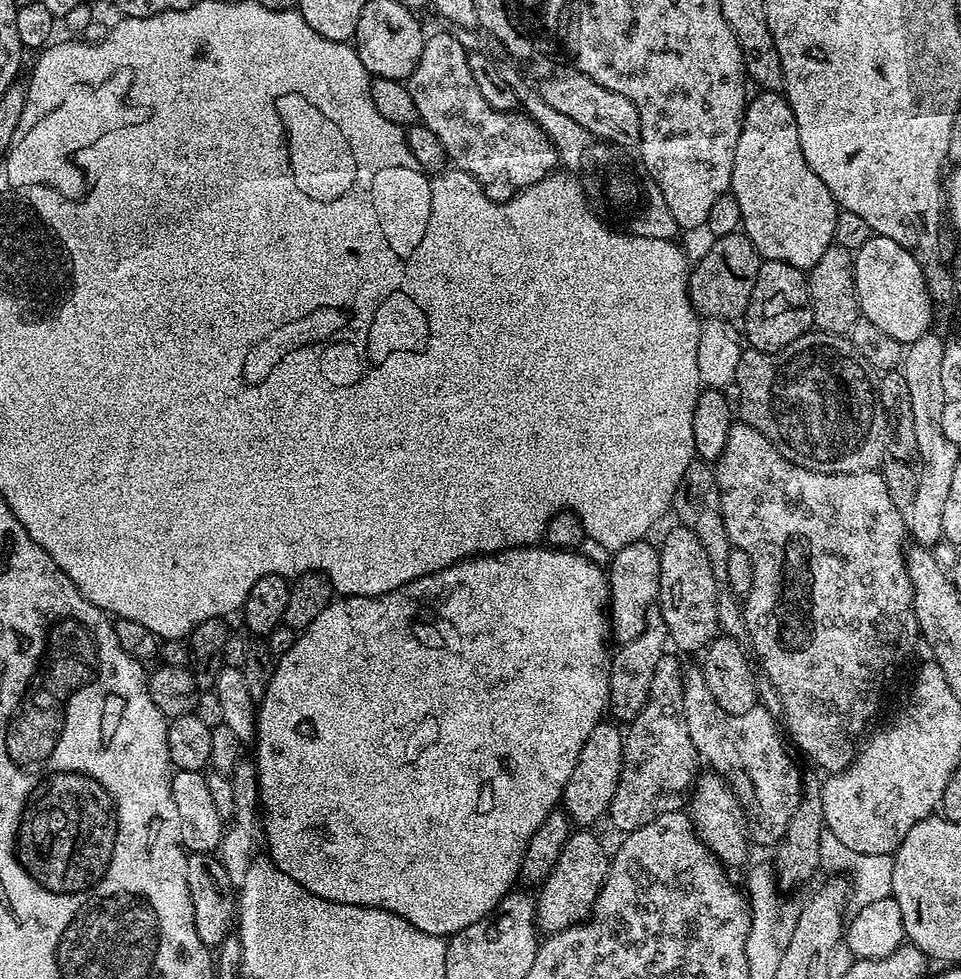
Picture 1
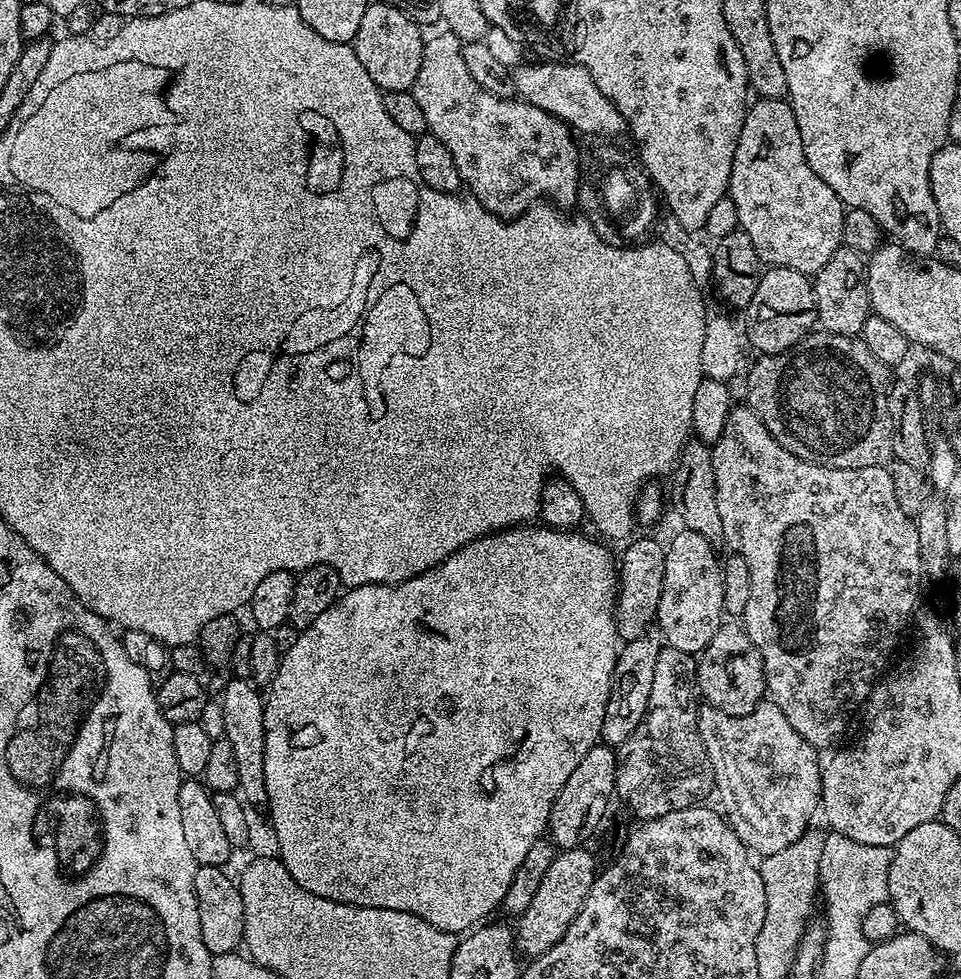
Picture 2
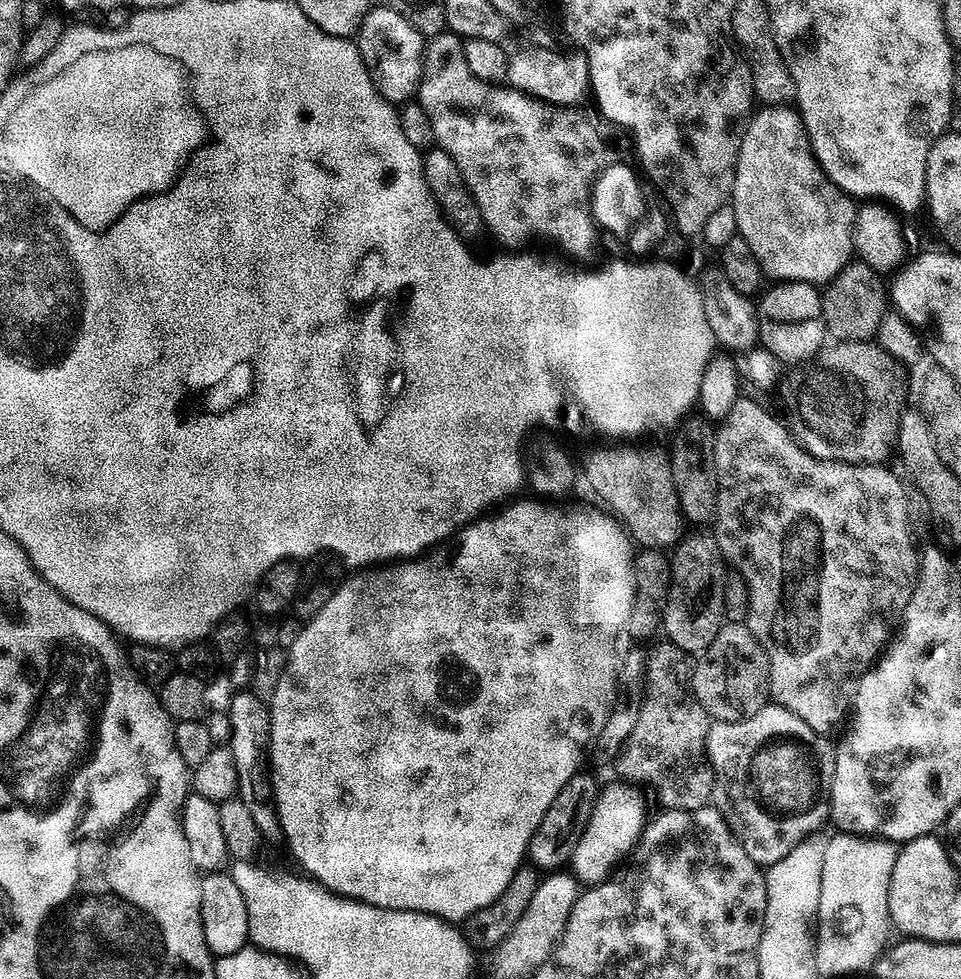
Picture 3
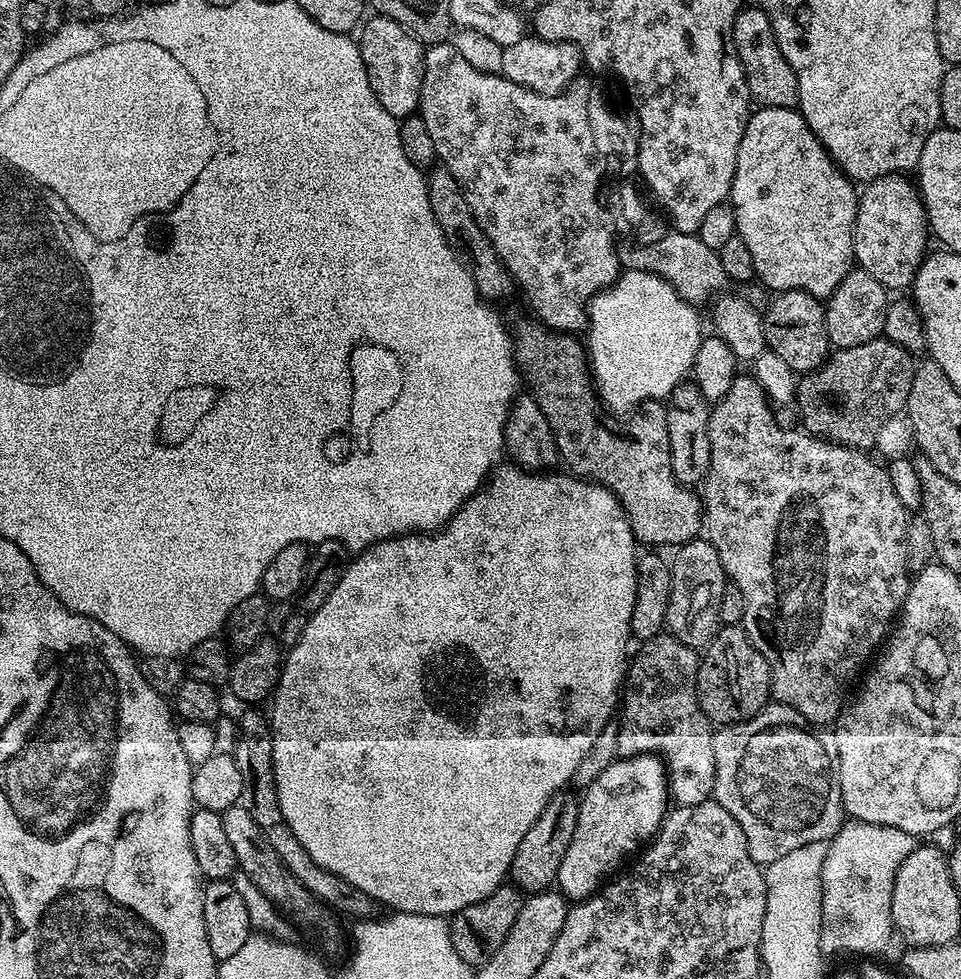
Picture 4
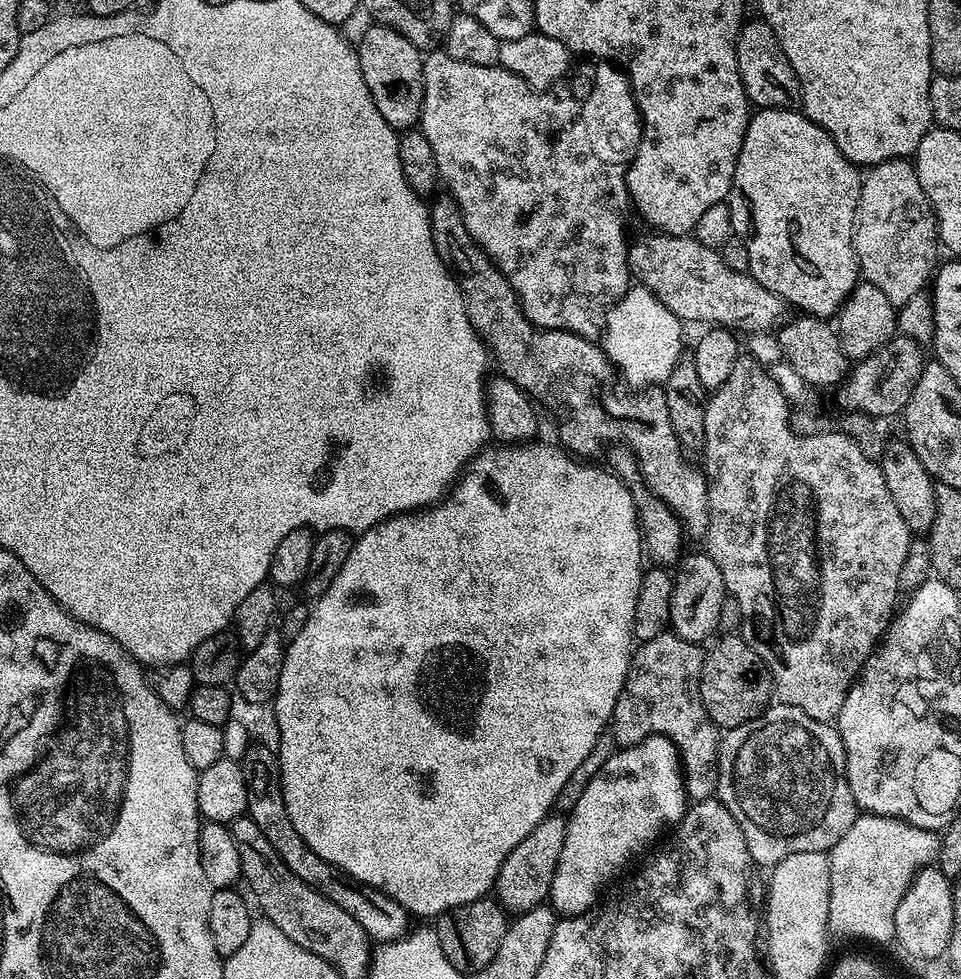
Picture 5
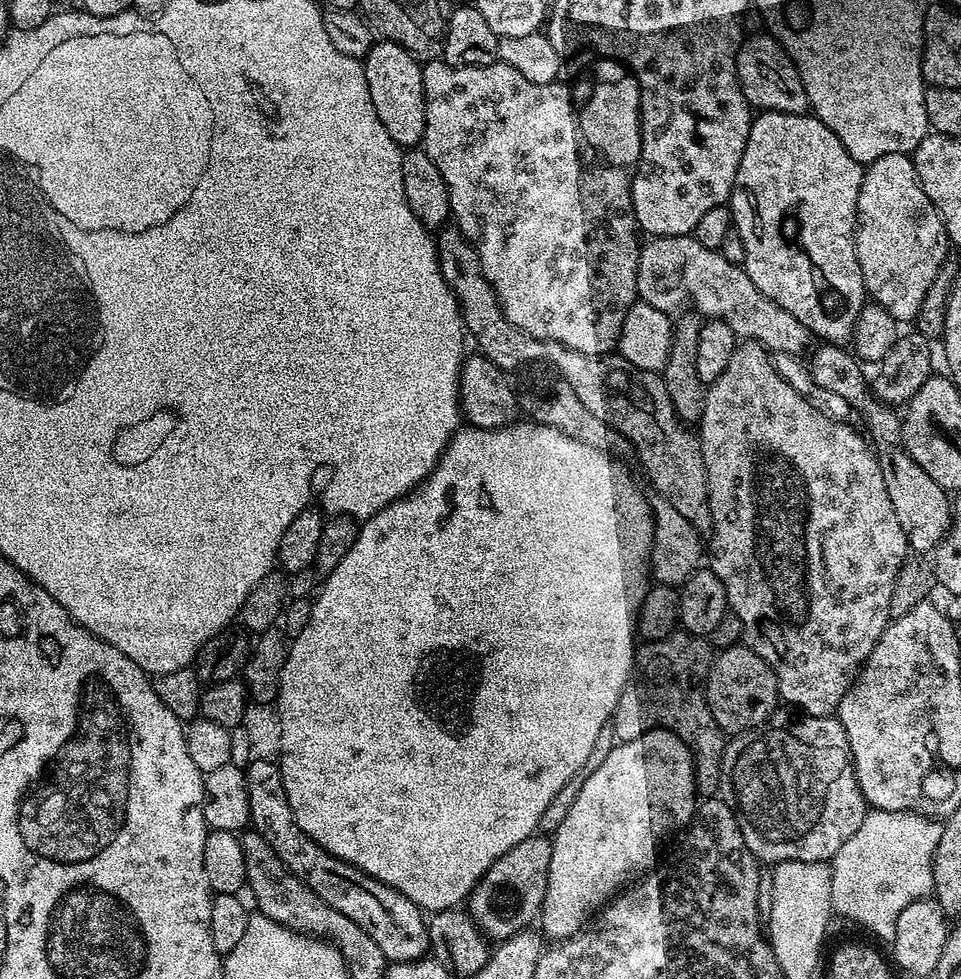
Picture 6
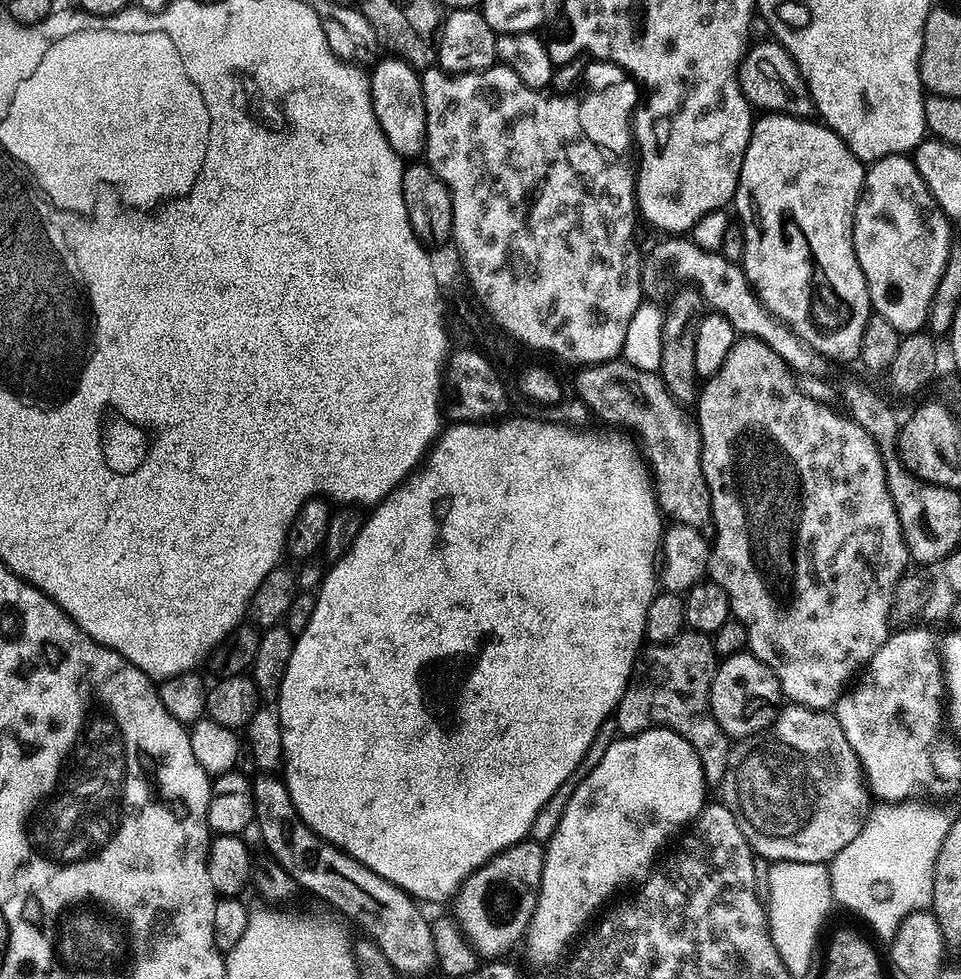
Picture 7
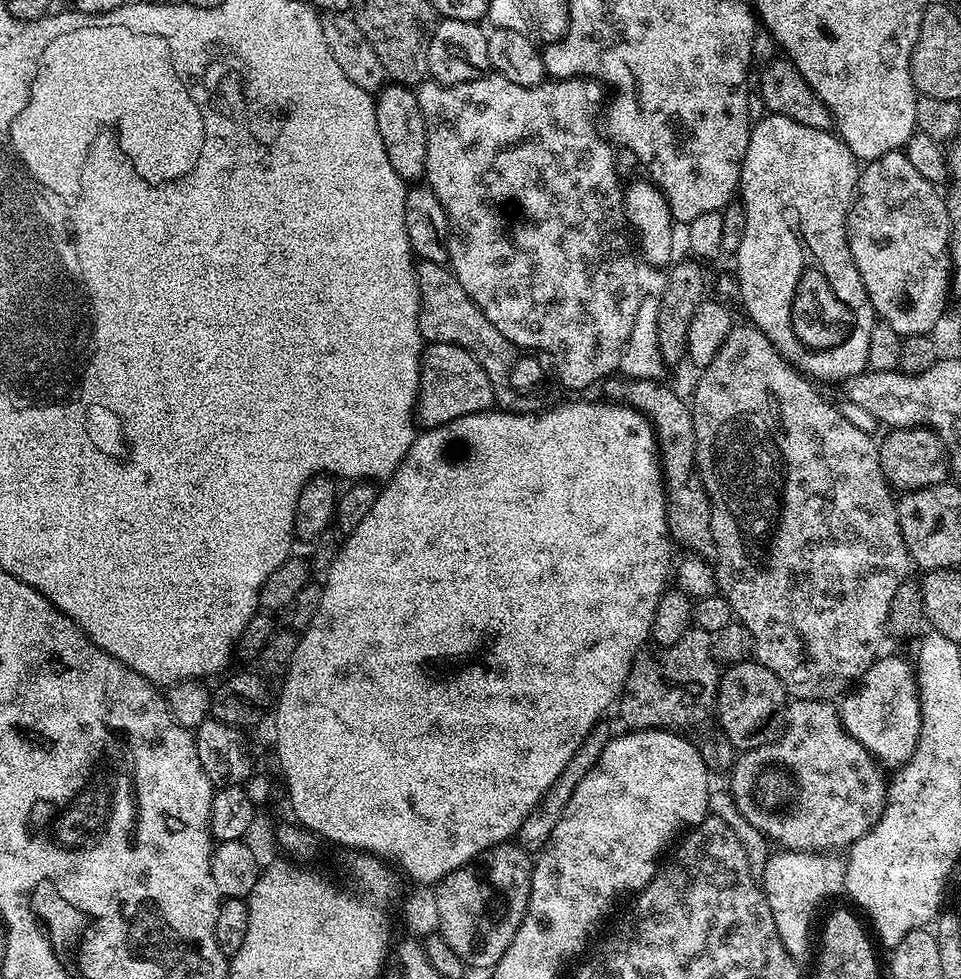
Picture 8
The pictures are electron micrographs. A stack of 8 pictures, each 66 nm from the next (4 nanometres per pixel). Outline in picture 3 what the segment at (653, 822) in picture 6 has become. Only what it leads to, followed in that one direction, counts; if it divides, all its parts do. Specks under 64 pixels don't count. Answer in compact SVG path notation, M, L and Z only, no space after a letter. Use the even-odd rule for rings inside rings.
M631 782L615 783L608 784L605 788L603 785L599 789L590 822L578 846L574 846L570 870L584 886L601 884L617 871L626 854L631 853L633 846L640 841L644 826L650 819L650 811L648 812L647 806L644 805L644 796L640 793L643 791Z

